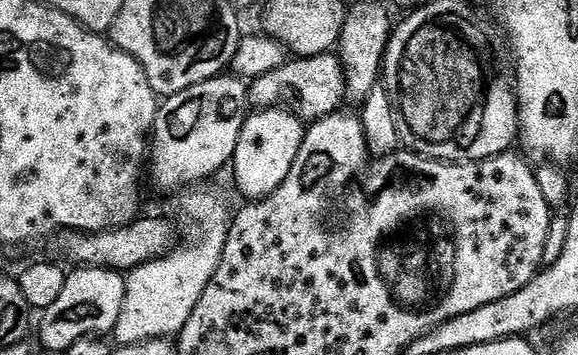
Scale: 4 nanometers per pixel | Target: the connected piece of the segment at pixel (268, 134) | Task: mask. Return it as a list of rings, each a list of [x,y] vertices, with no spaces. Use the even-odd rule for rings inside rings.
[[[280,106],[257,109],[246,118],[231,160],[233,179],[249,201],[263,199],[277,189],[295,165],[307,127],[292,111]]]

